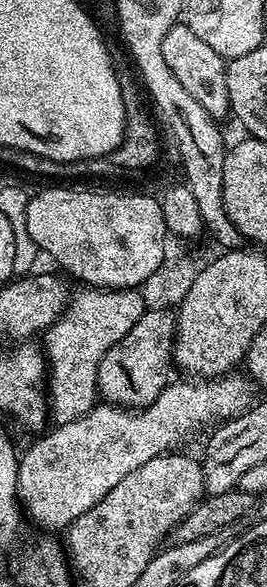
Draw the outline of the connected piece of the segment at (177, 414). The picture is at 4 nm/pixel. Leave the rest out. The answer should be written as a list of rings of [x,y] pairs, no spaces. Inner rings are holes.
[[[237,376],[185,380],[189,382],[173,380],[149,406],[132,410],[97,404],[81,418],[54,425],[50,434],[31,443],[20,455],[17,493],[24,513],[49,530],[64,531],[83,512],[95,508],[139,464],[147,464],[147,460],[180,447],[177,445],[184,438],[191,437],[193,430],[208,422],[217,424],[242,413],[251,402],[250,383],[244,377],[233,377]]]

